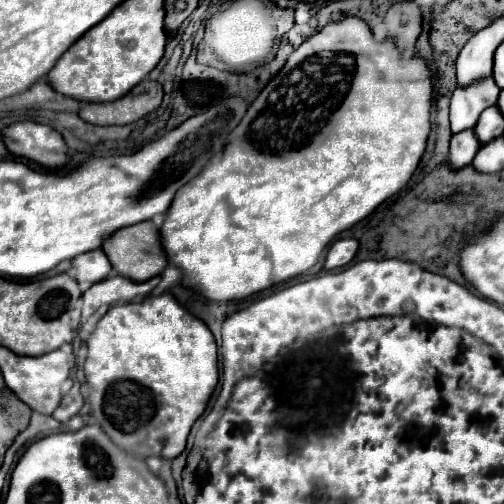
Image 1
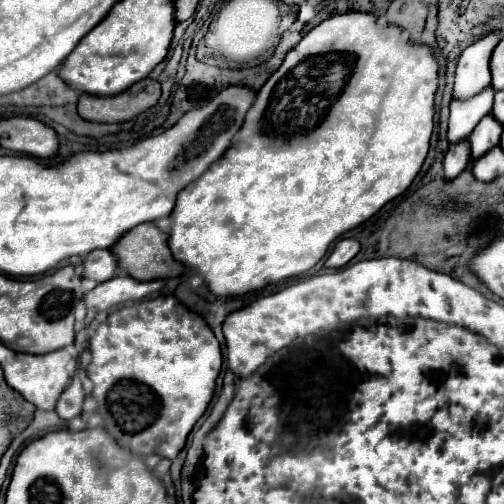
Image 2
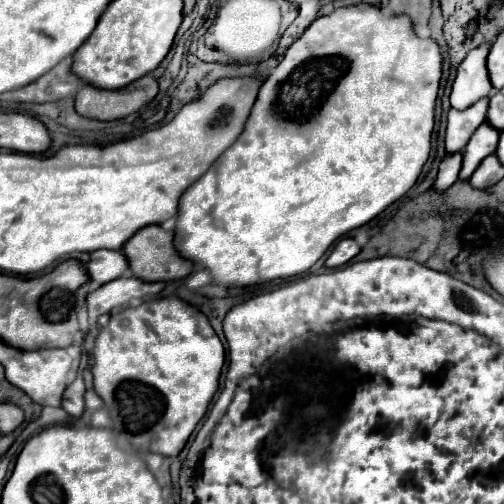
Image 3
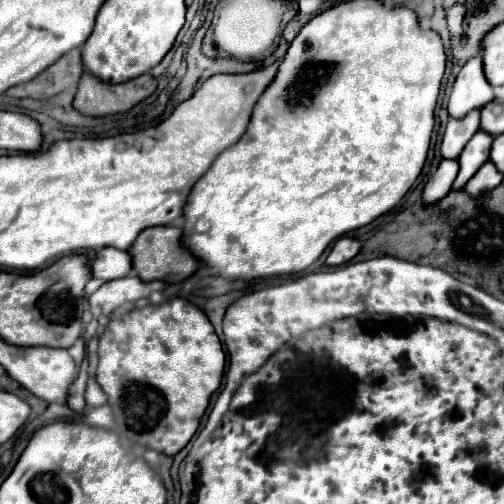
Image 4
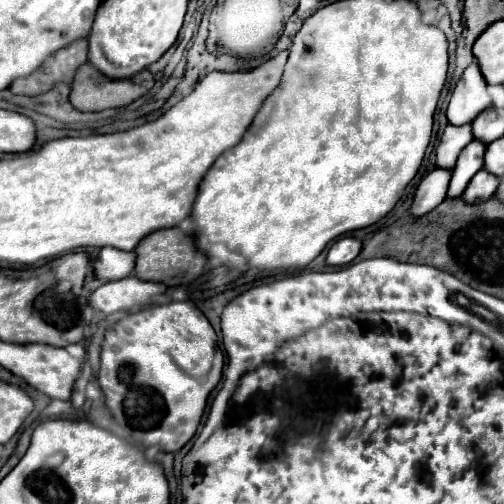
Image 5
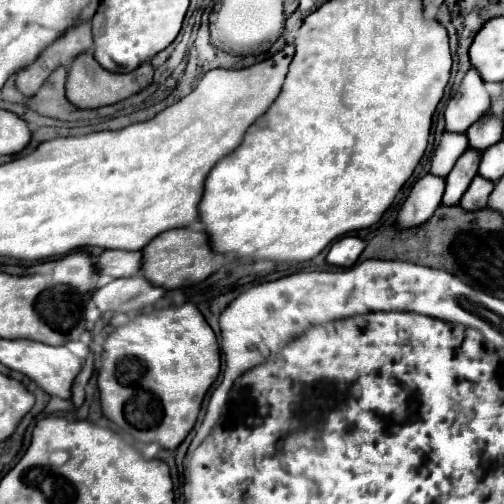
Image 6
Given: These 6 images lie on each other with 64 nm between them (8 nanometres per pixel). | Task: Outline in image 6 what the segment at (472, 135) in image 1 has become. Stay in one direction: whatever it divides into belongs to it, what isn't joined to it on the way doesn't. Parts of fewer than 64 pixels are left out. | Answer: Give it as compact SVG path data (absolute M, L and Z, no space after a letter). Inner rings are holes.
M426 174L420 178L406 202L402 204L402 210L398 214L398 226L400 228L412 228L422 222L426 222L432 212L442 204L444 194L444 178Z

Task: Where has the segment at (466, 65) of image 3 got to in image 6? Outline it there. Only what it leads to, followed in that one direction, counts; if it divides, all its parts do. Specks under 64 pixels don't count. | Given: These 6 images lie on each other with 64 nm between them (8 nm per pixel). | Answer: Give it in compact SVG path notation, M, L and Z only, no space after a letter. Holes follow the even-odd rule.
M470 68L456 92L456 96L446 106L446 130L466 132L480 116L490 110L490 96L484 88L484 80Z

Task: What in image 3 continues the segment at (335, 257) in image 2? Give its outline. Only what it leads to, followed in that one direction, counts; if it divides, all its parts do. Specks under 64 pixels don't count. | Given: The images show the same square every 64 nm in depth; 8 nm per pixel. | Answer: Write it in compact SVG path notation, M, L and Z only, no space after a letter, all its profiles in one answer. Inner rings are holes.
M342 238L334 244L330 256L326 258L326 266L328 268L340 268L340 266L348 264L358 252L360 252L360 246L352 238Z

